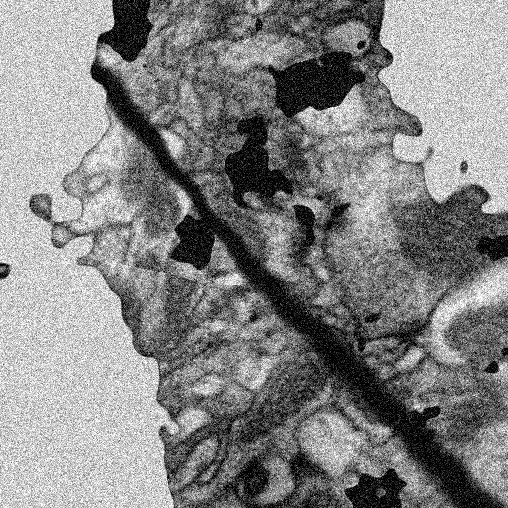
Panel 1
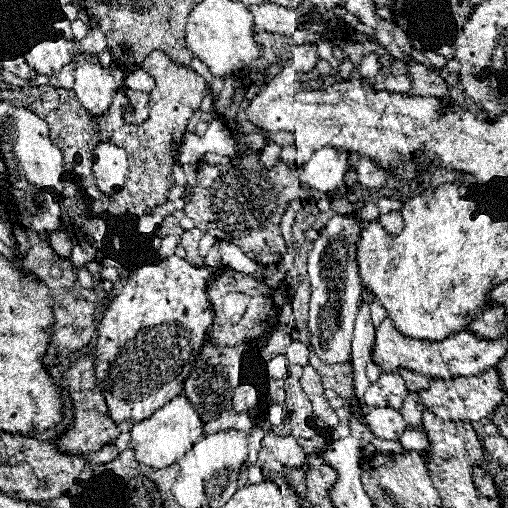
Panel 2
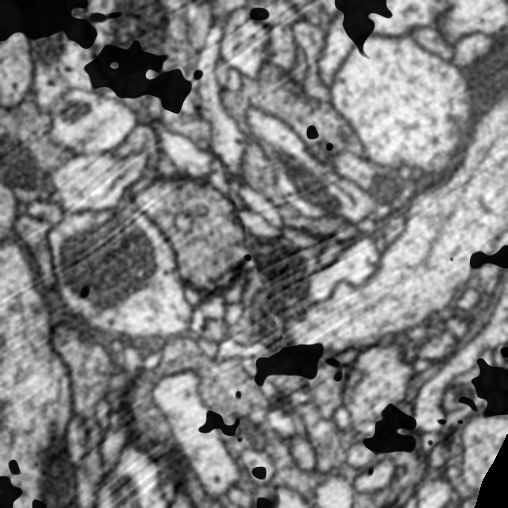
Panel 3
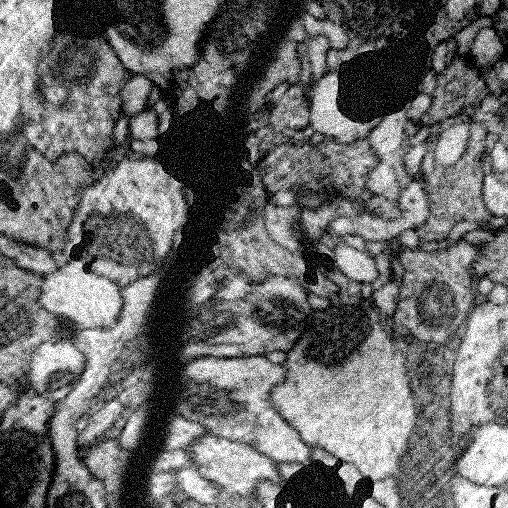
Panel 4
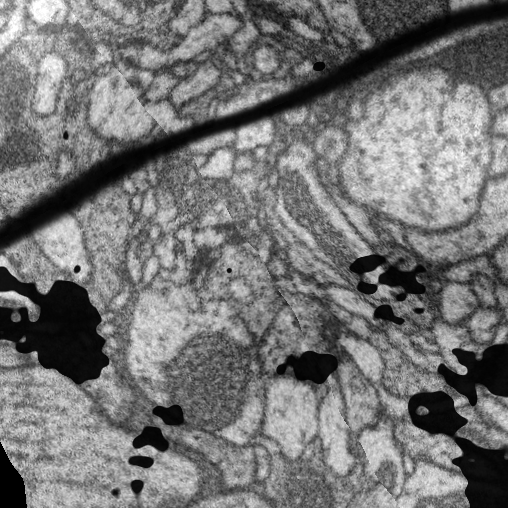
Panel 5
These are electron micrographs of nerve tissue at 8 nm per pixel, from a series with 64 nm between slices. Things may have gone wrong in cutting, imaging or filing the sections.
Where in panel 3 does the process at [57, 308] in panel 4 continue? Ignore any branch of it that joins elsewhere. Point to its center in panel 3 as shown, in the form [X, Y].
[99, 181]

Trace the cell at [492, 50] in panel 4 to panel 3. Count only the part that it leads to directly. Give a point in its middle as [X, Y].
[433, 496]

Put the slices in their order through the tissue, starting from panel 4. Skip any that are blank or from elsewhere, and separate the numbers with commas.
4, 1, 2, 5, 3

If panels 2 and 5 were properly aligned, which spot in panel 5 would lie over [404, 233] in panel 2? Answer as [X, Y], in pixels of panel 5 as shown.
[350, 144]

